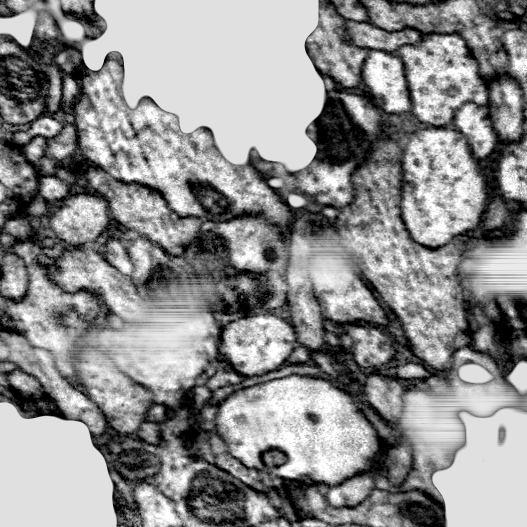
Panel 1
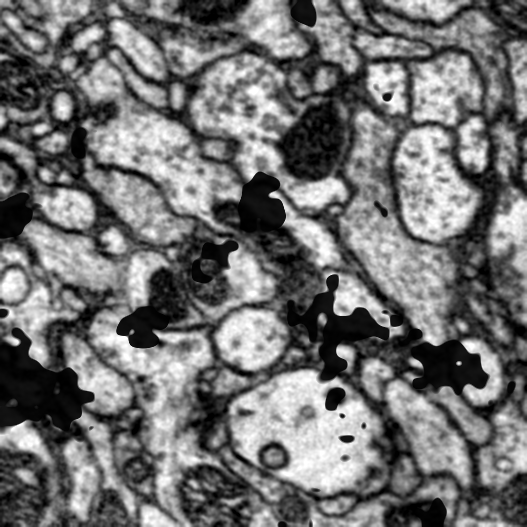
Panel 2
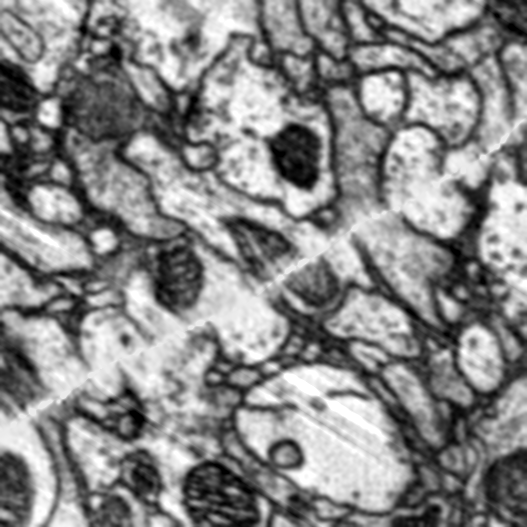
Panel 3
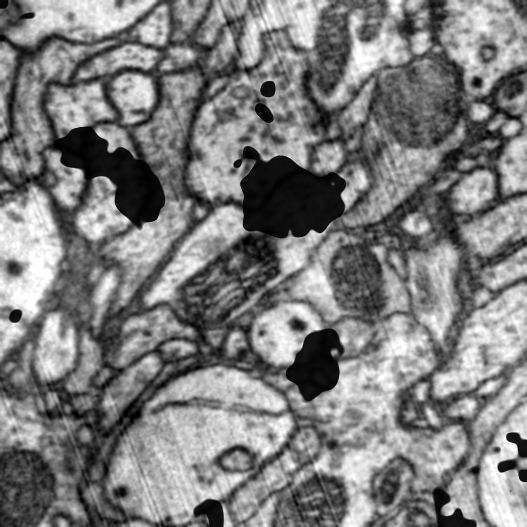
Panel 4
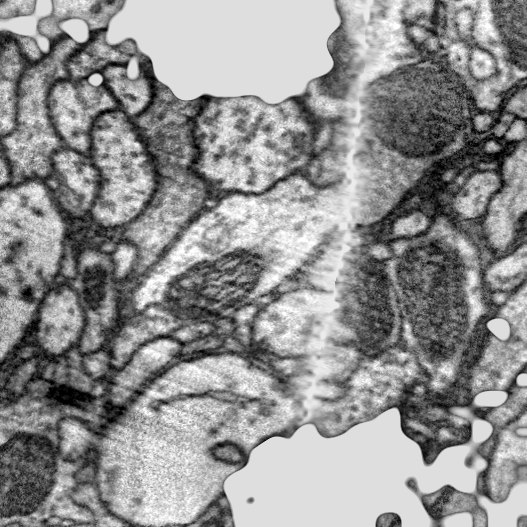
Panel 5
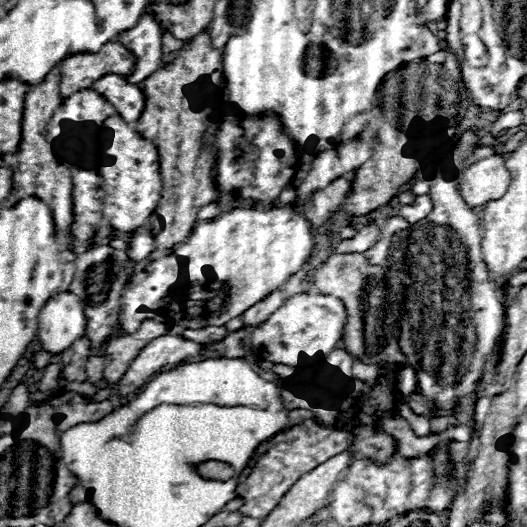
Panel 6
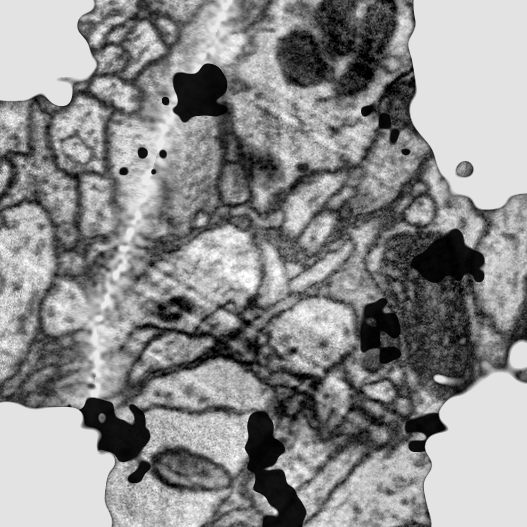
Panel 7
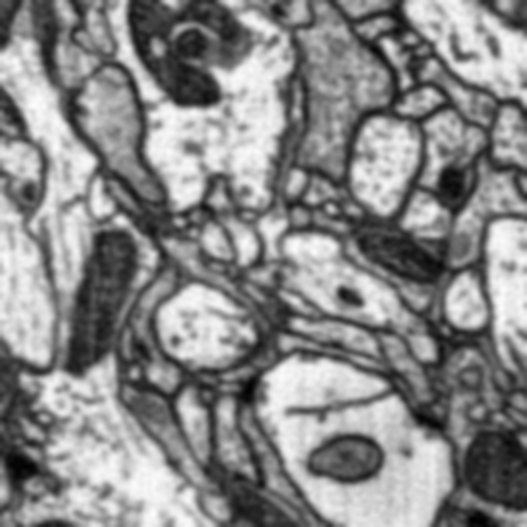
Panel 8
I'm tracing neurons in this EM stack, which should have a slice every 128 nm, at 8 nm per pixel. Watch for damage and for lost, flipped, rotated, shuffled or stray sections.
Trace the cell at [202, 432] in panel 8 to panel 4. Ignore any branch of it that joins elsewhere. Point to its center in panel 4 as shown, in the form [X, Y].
[348, 337]

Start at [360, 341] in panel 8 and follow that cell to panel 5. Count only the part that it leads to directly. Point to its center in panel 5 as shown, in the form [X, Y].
[150, 359]

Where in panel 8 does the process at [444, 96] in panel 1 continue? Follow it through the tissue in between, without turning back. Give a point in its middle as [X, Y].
[452, 176]

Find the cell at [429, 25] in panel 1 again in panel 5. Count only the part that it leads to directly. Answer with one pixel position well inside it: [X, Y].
[28, 150]

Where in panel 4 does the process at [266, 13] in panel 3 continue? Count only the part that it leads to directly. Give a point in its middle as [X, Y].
[231, 1]

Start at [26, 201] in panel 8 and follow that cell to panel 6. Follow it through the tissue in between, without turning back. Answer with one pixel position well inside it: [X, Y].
[486, 180]

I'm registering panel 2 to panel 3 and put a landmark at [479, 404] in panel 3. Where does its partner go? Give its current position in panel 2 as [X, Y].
[473, 408]

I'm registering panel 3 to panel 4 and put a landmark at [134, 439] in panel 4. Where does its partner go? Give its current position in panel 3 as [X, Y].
[398, 435]

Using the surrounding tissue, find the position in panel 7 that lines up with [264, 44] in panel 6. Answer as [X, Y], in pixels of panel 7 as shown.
[262, 51]

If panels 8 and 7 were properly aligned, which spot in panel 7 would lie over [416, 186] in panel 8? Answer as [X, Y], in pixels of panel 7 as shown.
[114, 180]

